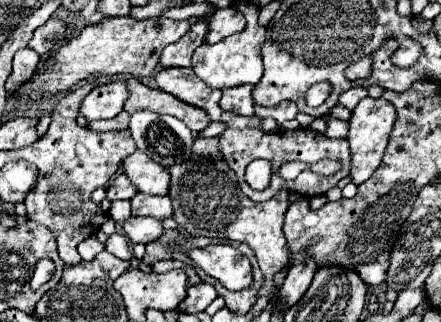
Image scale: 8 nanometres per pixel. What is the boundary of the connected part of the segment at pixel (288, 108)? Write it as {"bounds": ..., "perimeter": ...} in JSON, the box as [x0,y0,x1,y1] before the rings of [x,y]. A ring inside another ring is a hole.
{"bounds":[255,102,297,124],"perimeter":[[[281,102],[277,106],[271,106],[271,108],[265,108],[265,106],[255,106],[255,114],[261,116],[261,118],[275,118],[277,124],[283,124],[287,120],[293,120],[297,116],[297,106],[293,102]]]}

